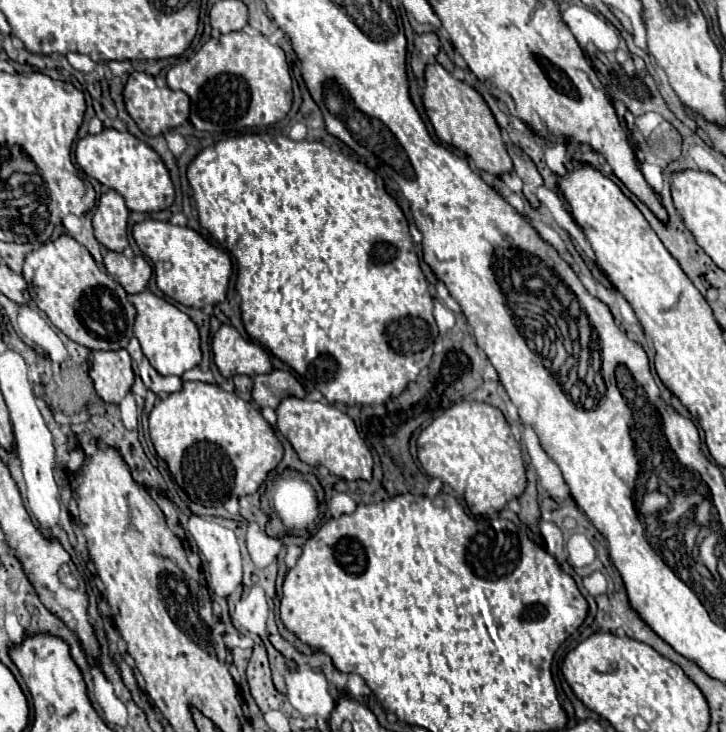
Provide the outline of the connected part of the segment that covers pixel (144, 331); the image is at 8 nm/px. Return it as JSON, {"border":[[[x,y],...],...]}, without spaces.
{"border":[[[144,290],[140,294],[130,294],[128,300],[136,306],[138,316],[134,324],[134,336],[140,340],[142,352],[150,360],[150,364],[164,376],[174,374],[182,376],[184,372],[192,370],[200,364],[202,352],[200,352],[200,332],[198,326],[192,322],[188,314],[178,310],[174,304],[166,302],[164,298]]]}

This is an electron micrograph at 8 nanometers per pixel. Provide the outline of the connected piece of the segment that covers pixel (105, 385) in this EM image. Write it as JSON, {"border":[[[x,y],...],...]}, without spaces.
{"border":[[[124,348],[116,352],[96,350],[92,352],[90,360],[92,360],[90,376],[94,380],[96,394],[104,402],[118,406],[120,400],[134,386],[134,370],[130,354]]]}

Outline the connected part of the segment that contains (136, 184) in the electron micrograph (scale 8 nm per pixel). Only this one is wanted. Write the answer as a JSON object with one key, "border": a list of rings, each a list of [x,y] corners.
{"border":[[[104,128],[96,136],[88,134],[76,144],[76,162],[90,178],[116,190],[132,212],[160,212],[170,208],[174,202],[174,184],[162,158],[130,132]]]}

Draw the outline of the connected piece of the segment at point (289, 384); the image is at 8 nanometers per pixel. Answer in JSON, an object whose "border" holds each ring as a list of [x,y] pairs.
{"border":[[[274,370],[270,374],[254,376],[252,396],[260,408],[264,408],[264,406],[278,408],[278,404],[284,398],[288,398],[288,396],[304,398],[306,392],[304,392],[302,384],[288,370]]]}

